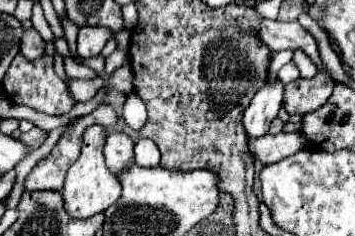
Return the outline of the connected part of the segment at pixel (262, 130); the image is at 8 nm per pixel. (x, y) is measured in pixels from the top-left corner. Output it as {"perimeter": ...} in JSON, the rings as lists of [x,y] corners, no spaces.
{"perimeter":[[[266,81],[264,87],[254,95],[254,99],[250,101],[242,117],[248,141],[258,139],[260,135],[268,133],[272,119],[278,115],[282,107],[282,91],[284,91],[284,85],[280,81],[276,83]]]}

